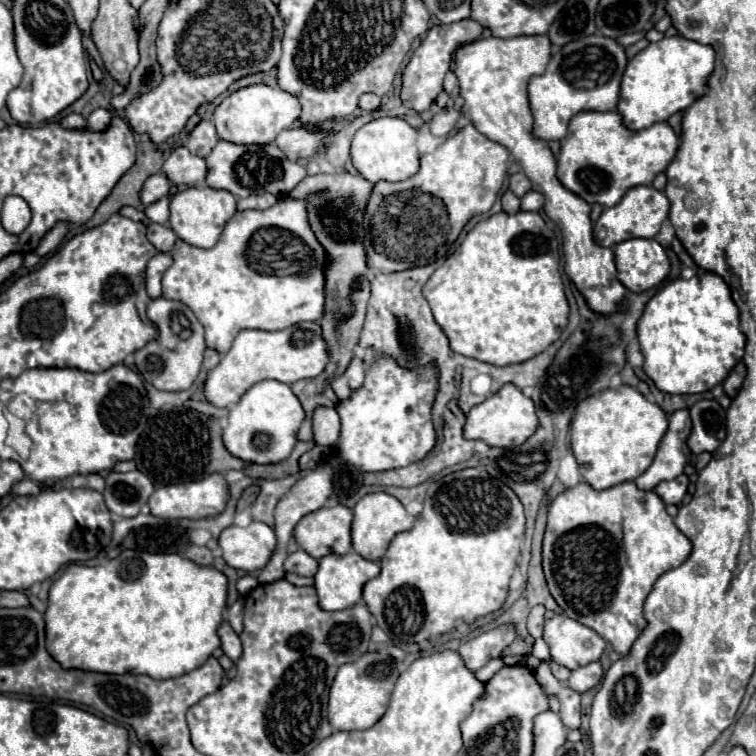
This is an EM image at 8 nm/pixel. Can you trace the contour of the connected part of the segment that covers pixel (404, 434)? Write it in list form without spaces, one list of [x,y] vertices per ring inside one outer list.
[[[377,357],[375,363],[365,373],[365,383],[347,403],[337,403],[337,413],[341,417],[341,437],[335,447],[349,465],[359,471],[387,471],[397,467],[407,467],[421,461],[435,445],[435,429],[431,423],[431,405],[437,393],[437,375],[431,369],[409,371],[395,365],[393,359]]]

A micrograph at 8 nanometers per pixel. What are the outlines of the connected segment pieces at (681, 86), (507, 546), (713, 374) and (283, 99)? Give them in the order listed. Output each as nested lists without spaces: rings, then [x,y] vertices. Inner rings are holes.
[[[681,35],[649,43],[649,47],[639,51],[627,63],[621,79],[617,111],[623,117],[623,125],[627,129],[639,131],[655,123],[663,123],[671,115],[687,109],[699,95],[705,93],[707,77],[713,71],[713,61],[715,61],[713,47],[683,39]]]
[[[475,467],[475,469],[463,469],[463,471],[457,471],[457,473],[451,473],[435,483],[429,485],[427,489],[427,495],[425,495],[425,501],[423,501],[423,511],[421,515],[417,517],[415,525],[411,531],[403,531],[399,535],[395,535],[395,539],[391,541],[385,557],[381,559],[381,573],[367,581],[365,587],[363,587],[363,601],[367,603],[371,615],[375,617],[375,623],[391,637],[393,643],[409,643],[409,641],[423,641],[423,639],[429,639],[429,637],[435,637],[435,635],[443,635],[451,629],[455,629],[457,625],[461,623],[473,623],[477,617],[485,617],[497,609],[501,609],[501,605],[505,603],[507,599],[507,591],[509,591],[509,579],[515,571],[515,561],[519,557],[519,551],[521,551],[521,539],[523,539],[523,533],[525,533],[525,513],[523,513],[523,505],[519,501],[519,497],[505,485],[505,483],[499,483],[499,479],[493,479],[491,475],[487,475],[487,471],[483,467]]]
[[[699,271],[689,281],[671,279],[657,289],[657,293],[645,305],[645,311],[637,323],[637,337],[641,353],[645,355],[643,371],[665,393],[703,393],[719,385],[729,371],[741,363],[745,335],[739,325],[739,309],[731,299],[727,283],[709,271]]]
[[[265,83],[259,85],[247,85],[225,97],[213,111],[213,123],[217,127],[219,139],[231,141],[231,143],[259,143],[267,145],[277,139],[277,135],[291,127],[301,115],[301,103],[295,95],[279,89],[269,87]]]

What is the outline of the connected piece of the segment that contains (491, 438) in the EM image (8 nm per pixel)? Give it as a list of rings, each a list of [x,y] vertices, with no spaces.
[[[513,383],[503,385],[495,395],[487,397],[483,403],[475,405],[469,413],[467,413],[467,421],[463,427],[463,437],[465,439],[479,439],[485,441],[491,447],[503,447],[503,449],[515,449],[519,445],[523,445],[537,427],[537,419],[535,419],[535,407],[533,401],[529,397],[525,397],[519,387],[515,387]]]

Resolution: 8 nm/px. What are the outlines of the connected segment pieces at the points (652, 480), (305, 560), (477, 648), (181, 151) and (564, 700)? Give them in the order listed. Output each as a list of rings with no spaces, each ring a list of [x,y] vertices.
[[[677,409],[669,415],[667,433],[659,441],[659,449],[651,467],[635,479],[639,487],[653,489],[659,481],[669,481],[683,473],[683,467],[689,457],[687,439],[691,435],[691,429],[693,423],[687,409]]]
[[[295,551],[285,559],[285,571],[287,573],[297,573],[303,577],[313,577],[317,571],[317,559],[313,559],[311,555],[307,555],[305,551]]]
[[[501,625],[485,631],[459,647],[459,655],[469,671],[479,671],[489,659],[495,659],[515,639],[513,625]]]
[[[177,147],[163,165],[163,173],[177,185],[199,185],[205,181],[205,159],[193,155],[187,147]]]
[[[557,679],[547,681],[547,693],[557,695],[561,701],[561,719],[569,729],[579,729],[581,725],[581,695],[575,693],[573,689],[561,685]]]

